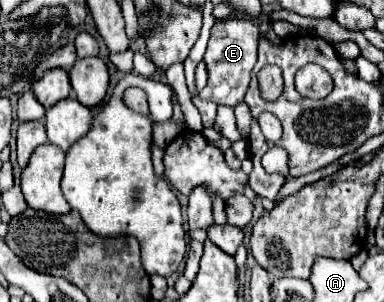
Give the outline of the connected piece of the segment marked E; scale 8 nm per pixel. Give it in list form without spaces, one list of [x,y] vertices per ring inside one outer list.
[[[233,16],[215,22],[215,26],[211,28],[207,52],[203,56],[209,80],[207,86],[199,92],[201,100],[211,100],[215,104],[225,104],[233,108],[243,102],[245,92],[249,88],[251,70],[257,62],[257,40],[259,40],[259,28],[251,18]]]

